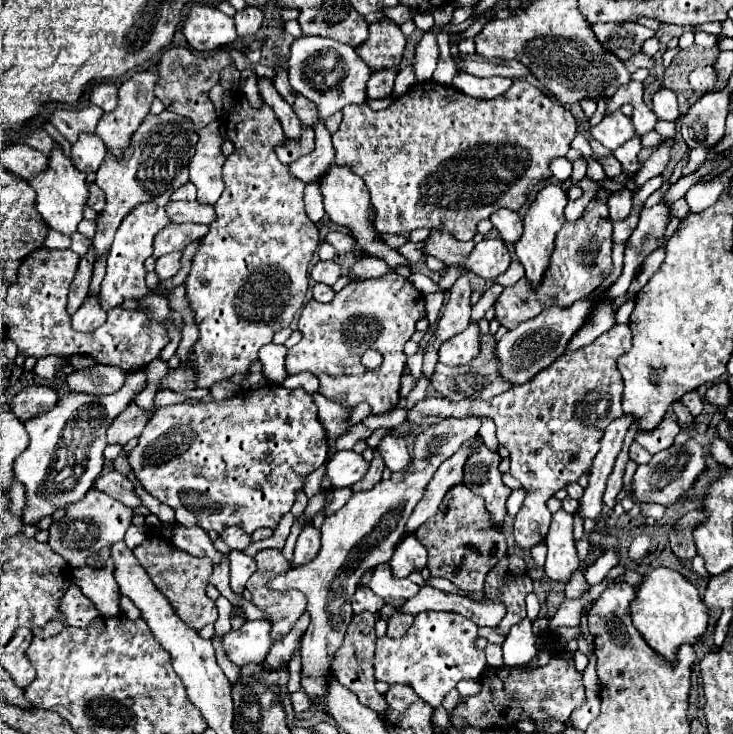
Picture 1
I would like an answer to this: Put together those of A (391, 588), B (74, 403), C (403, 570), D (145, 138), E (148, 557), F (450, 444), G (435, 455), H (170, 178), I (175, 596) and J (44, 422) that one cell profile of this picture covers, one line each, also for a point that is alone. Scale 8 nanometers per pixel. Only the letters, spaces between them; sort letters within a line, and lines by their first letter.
A
B J
C
D H
E I
F G

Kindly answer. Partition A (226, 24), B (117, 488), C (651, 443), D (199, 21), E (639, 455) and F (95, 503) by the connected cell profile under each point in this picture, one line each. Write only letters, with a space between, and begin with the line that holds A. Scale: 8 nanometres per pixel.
A D
B
C
E
F

